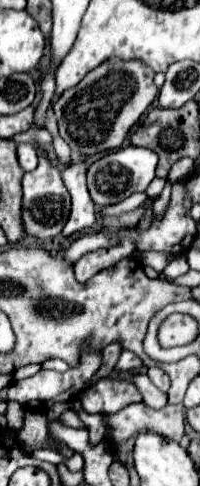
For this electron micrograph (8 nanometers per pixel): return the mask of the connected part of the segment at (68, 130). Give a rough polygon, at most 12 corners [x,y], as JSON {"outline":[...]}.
{"outline":[[141,61],[101,63],[53,105],[73,155],[119,149],[157,97]]}

